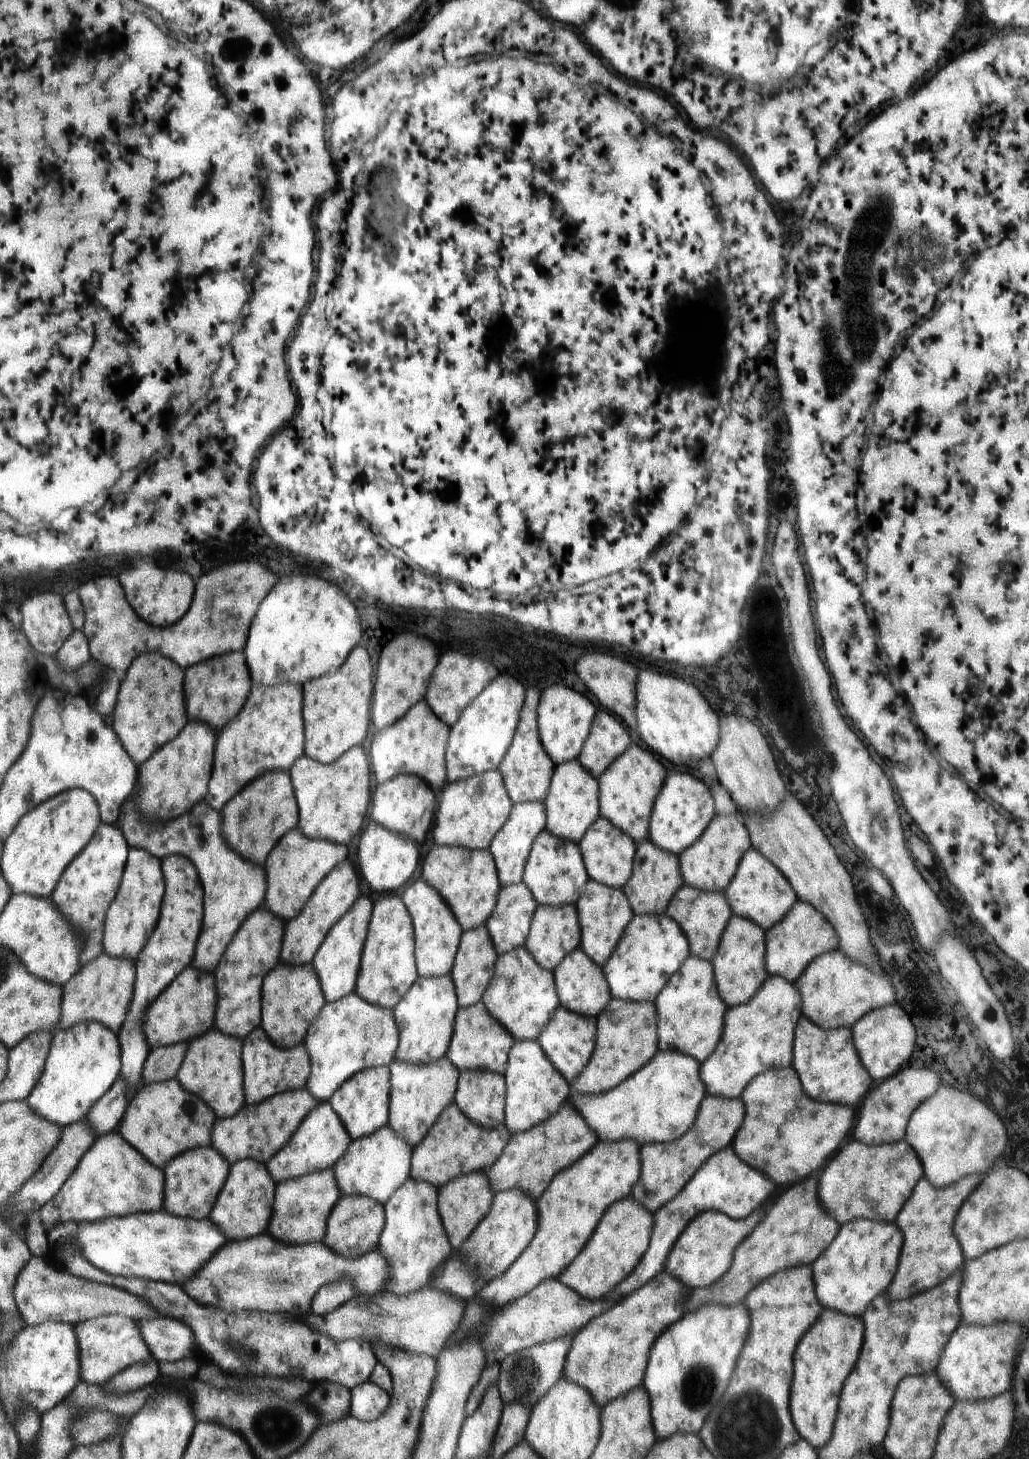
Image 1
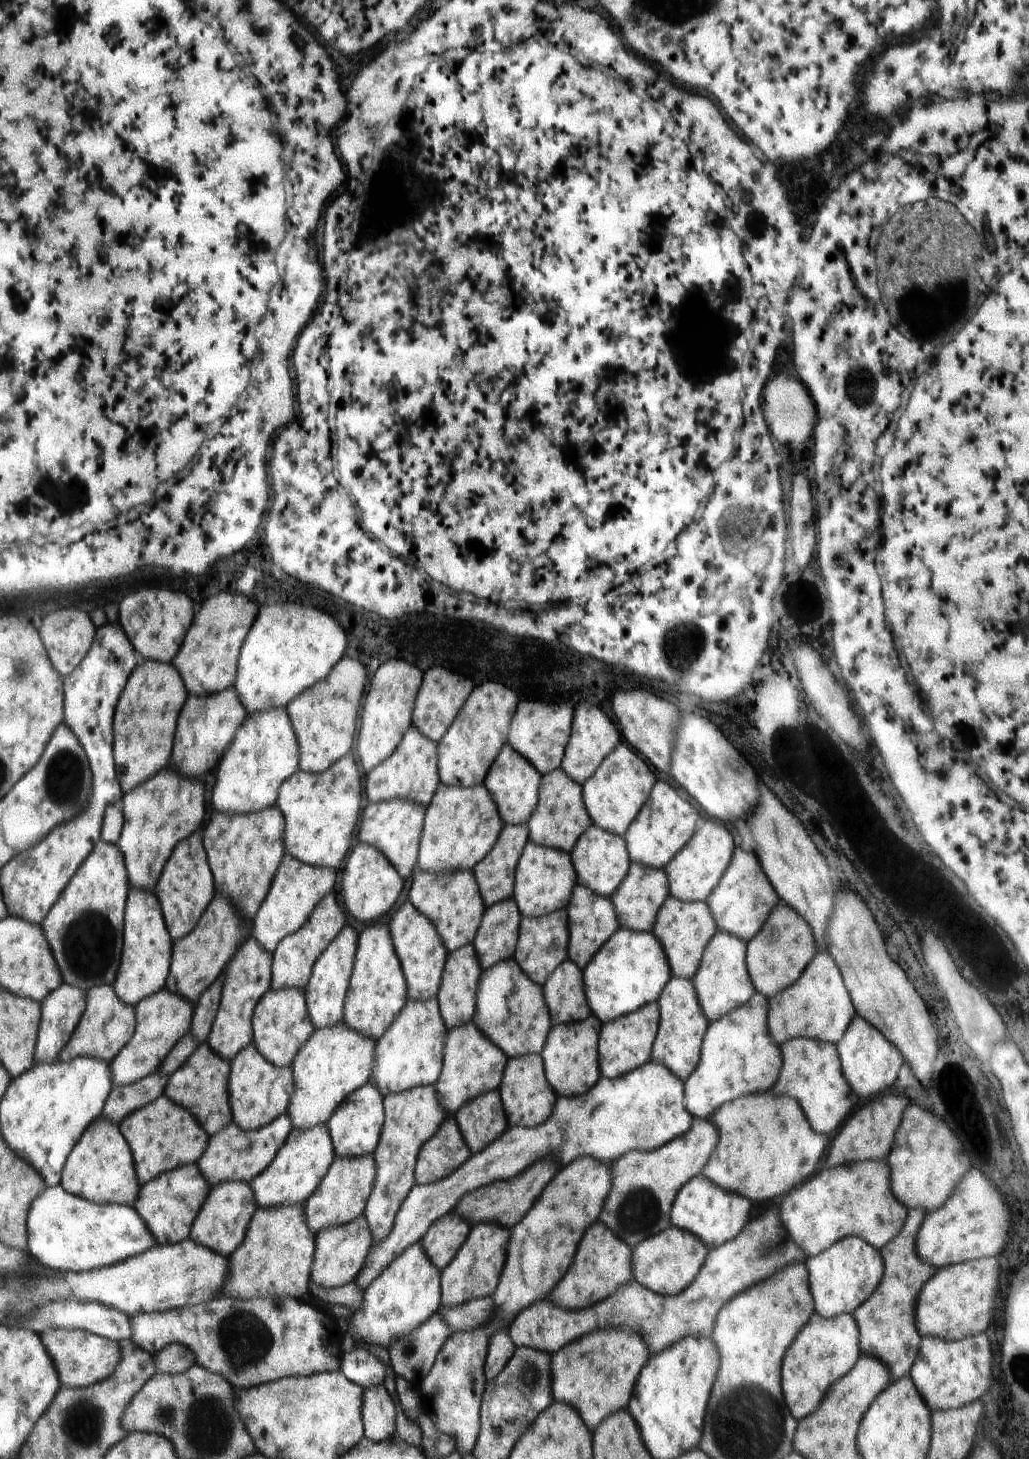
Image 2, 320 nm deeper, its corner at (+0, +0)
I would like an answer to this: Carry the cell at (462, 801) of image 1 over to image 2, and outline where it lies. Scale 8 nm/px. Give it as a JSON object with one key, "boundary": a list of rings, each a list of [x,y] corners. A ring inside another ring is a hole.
{"boundary":[[[440,783],[425,808],[418,867],[427,873],[472,871],[496,846],[505,825],[492,793],[484,784],[478,787],[451,787]]]}

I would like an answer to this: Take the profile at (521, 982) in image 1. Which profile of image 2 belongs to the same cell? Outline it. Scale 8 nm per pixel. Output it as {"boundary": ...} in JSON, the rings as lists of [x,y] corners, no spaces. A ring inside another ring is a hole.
{"boundary":[[[503,960],[502,962],[484,970],[480,978],[480,990],[477,994],[477,1011],[472,1022],[505,1055],[509,1058],[521,1057],[530,1054],[541,1054],[552,1033],[552,1017],[549,1015],[548,1005],[545,1004],[545,989],[543,985],[535,982],[517,963],[516,960]]]}

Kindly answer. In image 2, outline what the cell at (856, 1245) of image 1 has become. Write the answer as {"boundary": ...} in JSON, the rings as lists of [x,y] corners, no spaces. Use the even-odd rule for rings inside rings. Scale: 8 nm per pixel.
{"boundary":[[[848,1236],[842,1244],[834,1244],[830,1252],[822,1252],[822,1256],[809,1257],[806,1260],[809,1269],[810,1288],[814,1290],[814,1300],[818,1300],[818,1312],[822,1316],[836,1314],[852,1314],[876,1290],[884,1274],[884,1263],[880,1252],[872,1248],[869,1241]]]}

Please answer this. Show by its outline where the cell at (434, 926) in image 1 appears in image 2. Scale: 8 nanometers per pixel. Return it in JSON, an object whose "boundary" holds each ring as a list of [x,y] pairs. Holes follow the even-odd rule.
{"boundary":[[[406,902],[392,916],[389,923],[394,948],[398,948],[398,956],[402,956],[402,964],[406,964],[406,980],[410,980],[410,999],[426,1002],[440,994],[441,980],[444,978],[449,952],[442,944],[441,937],[434,928],[433,921],[421,913],[411,902]]]}

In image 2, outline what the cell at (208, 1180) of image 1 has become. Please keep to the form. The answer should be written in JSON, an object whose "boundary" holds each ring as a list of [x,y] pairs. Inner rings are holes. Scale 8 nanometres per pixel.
{"boundary":[[[197,1163],[165,1172],[141,1186],[136,1202],[132,1203],[138,1216],[148,1224],[158,1245],[181,1243],[192,1234],[192,1226],[201,1212],[208,1194],[212,1190],[209,1181],[197,1167]]]}

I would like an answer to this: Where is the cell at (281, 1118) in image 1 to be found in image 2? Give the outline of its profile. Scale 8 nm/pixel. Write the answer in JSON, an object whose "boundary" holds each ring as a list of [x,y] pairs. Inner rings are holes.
{"boundary":[[[288,1114],[274,1119],[272,1123],[257,1131],[241,1129],[232,1122],[215,1135],[209,1135],[208,1146],[201,1158],[198,1159],[197,1167],[201,1169],[201,1173],[209,1181],[211,1187],[227,1181],[250,1184],[258,1174],[270,1166],[292,1129],[293,1121],[290,1120]]]}

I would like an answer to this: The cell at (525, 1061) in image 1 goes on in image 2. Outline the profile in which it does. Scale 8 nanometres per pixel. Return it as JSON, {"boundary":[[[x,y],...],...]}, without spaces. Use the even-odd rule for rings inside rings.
{"boundary":[[[541,1054],[508,1058],[500,1086],[502,1104],[508,1114],[508,1123],[515,1127],[539,1127],[544,1124],[556,1106],[558,1096],[546,1080],[545,1065]]]}

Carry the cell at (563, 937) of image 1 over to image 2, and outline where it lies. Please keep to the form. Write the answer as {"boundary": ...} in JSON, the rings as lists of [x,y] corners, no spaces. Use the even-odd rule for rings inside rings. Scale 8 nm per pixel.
{"boundary":[[[566,909],[541,917],[526,917],[521,922],[521,938],[518,939],[515,960],[538,984],[543,985],[560,963],[569,958],[569,915]]]}

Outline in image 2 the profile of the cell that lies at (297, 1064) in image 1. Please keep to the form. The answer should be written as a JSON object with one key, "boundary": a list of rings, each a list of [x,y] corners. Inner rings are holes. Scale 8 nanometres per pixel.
{"boundary":[[[253,1043],[245,1047],[230,1064],[232,1070],[229,1074],[229,1103],[233,1109],[234,1123],[241,1129],[257,1131],[287,1114],[290,1099],[296,1091],[296,1078],[291,1066],[278,1067],[272,1064]]]}

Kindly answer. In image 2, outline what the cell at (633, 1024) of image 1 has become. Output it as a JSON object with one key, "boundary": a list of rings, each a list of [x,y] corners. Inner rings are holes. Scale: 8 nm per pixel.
{"boundary":[[[657,1001],[644,1005],[618,1020],[606,1022],[602,1028],[600,1051],[602,1076],[615,1079],[636,1071],[650,1061],[653,1042],[659,1025],[659,1004]]]}

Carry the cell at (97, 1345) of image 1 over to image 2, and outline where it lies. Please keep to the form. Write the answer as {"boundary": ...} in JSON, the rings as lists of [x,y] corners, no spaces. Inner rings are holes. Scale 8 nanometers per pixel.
{"boundary":[[[47,1328],[40,1332],[40,1339],[56,1366],[61,1386],[84,1388],[100,1383],[113,1374],[121,1360],[120,1344],[117,1341],[108,1340],[85,1330]]]}

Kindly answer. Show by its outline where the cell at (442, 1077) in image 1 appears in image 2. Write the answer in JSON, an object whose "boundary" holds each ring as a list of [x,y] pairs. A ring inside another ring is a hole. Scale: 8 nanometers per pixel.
{"boundary":[[[432,1085],[414,1087],[401,1093],[390,1093],[385,1098],[386,1120],[381,1143],[372,1156],[377,1167],[376,1186],[369,1196],[364,1215],[369,1223],[374,1245],[377,1245],[393,1230],[401,1204],[412,1192],[415,1184],[415,1162],[425,1142],[435,1136],[446,1120],[437,1089]]]}

